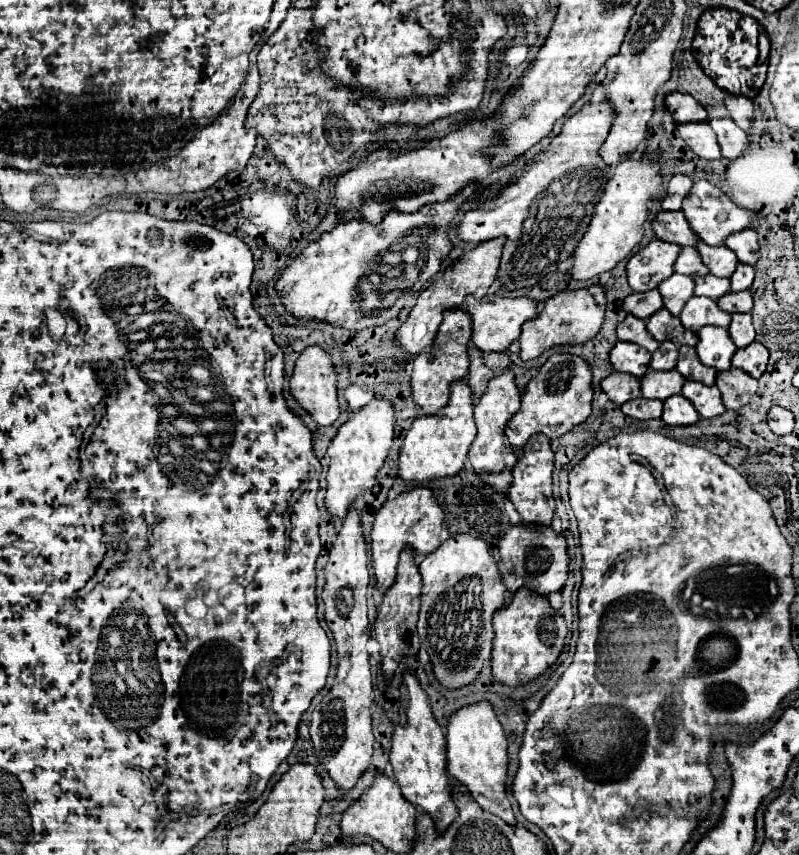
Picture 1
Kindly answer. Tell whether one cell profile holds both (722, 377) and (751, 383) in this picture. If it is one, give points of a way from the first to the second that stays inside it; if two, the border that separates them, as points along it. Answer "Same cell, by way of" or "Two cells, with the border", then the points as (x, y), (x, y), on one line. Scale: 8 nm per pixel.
Same cell, by way of (737, 384)

